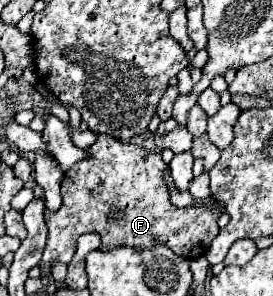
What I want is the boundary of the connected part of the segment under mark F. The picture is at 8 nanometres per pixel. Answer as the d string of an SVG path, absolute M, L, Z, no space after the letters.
M98 135L98 139L86 147L88 155L78 161L76 165L72 165L60 183L62 189L62 207L58 211L44 211L46 215L46 225L50 229L50 237L44 249L44 257L42 257L42 277L46 277L52 269L52 265L58 263L68 263L74 257L76 251L76 239L84 233L100 233L102 237L102 251L110 251L114 247L126 245L126 247L138 247L138 249L146 249L152 245L166 245L168 249L172 249L176 255L184 257L184 259L192 259L192 257L200 257L206 253L206 249L210 247L212 239L218 235L218 225L216 219L218 215L204 209L204 207L176 207L170 201L170 187L166 183L166 171L168 165L162 161L160 153L154 151L146 151L138 145L132 143L122 143L114 137L108 135Z

